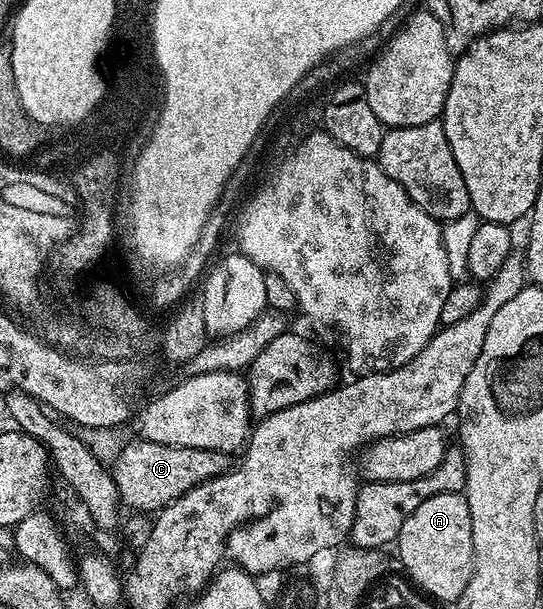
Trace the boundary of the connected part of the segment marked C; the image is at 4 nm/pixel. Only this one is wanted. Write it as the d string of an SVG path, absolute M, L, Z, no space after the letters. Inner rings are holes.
M142 439L134 440L124 444L122 453L111 466L122 506L130 505L133 511L160 511L175 499L179 499L179 495L191 491L191 487L218 477L231 467L231 457L227 453L195 447L165 446Z

